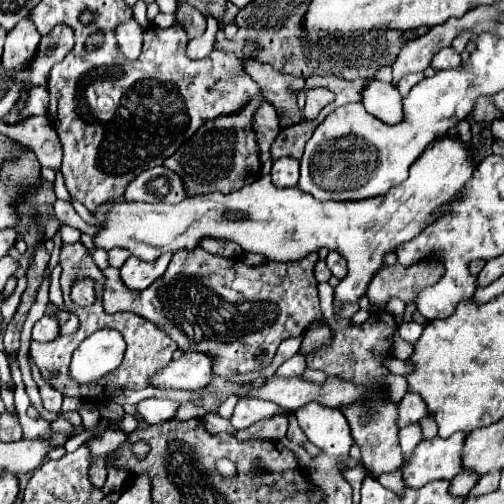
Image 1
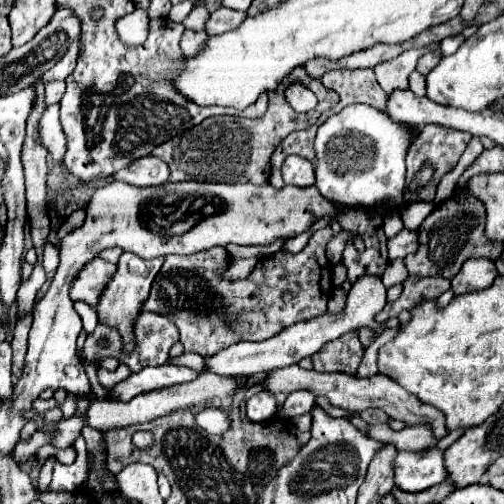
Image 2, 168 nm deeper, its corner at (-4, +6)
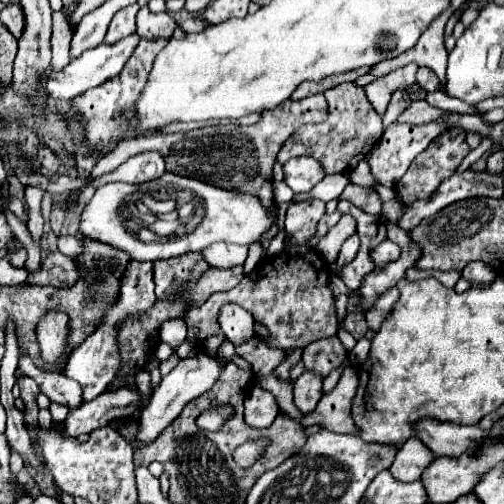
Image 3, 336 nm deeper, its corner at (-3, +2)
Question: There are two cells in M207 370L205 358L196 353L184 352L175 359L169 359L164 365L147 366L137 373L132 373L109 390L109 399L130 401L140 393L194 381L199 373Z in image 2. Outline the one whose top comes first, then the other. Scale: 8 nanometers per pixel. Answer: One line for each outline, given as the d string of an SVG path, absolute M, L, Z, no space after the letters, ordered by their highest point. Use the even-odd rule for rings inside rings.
M182 353L182 355L177 356L177 358L169 359L169 363L174 363L178 365L183 365L185 367L190 367L190 369L195 369L198 373L207 372L207 364L205 363L205 358L196 353Z
M174 363L147 366L137 373L132 373L124 381L117 383L109 390L109 399L115 401L130 401L133 397L153 391L194 381L199 375L195 369Z

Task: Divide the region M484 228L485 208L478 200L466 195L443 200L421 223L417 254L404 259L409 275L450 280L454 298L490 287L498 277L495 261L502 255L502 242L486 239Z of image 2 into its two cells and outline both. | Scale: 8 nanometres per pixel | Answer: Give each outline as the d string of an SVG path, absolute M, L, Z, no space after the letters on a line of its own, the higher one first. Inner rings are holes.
M466 195L443 200L421 223L417 254L408 255L404 259L409 275L451 280L461 269L462 263L469 259L486 258L496 261L502 255L502 242L486 239L484 228L485 208L478 200Z
M486 258L469 259L450 280L453 297L465 293L482 291L493 284L498 271L494 260Z

